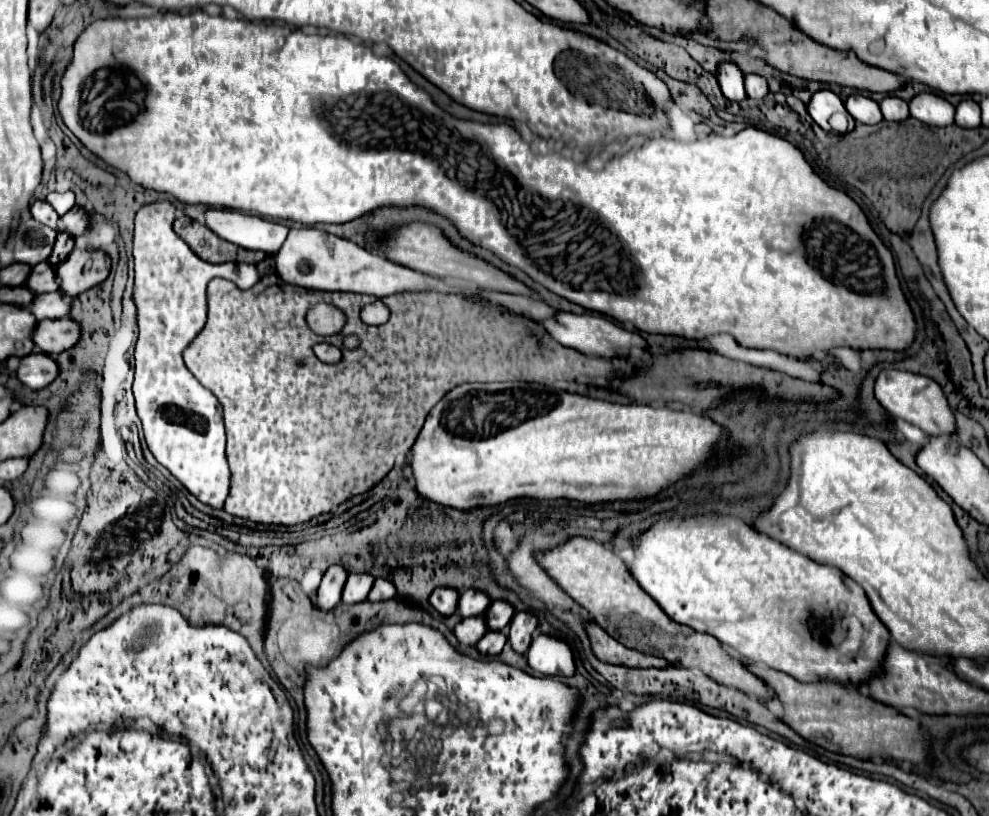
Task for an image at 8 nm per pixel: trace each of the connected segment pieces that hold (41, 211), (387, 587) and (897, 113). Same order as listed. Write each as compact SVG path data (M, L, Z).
M35 200L29 210L34 219L52 229L57 229L60 217L47 201Z
M375 579L373 589L369 593L369 601L385 601L395 597L395 585L391 585L391 581L387 579Z
M887 95L881 101L881 113L887 121L905 121L909 117L909 103L897 95Z

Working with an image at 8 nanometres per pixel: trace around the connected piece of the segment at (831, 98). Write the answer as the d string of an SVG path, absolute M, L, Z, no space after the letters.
M821 89L817 91L811 101L809 101L809 115L813 117L813 121L825 129L825 131L831 131L831 125L829 125L829 117L833 113L843 113L847 115L847 109L843 105L843 101L829 89Z

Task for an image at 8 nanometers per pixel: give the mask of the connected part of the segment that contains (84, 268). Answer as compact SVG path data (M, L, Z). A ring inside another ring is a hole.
M73 249L71 255L57 267L57 277L63 295L75 297L105 281L109 271L111 259L107 253Z

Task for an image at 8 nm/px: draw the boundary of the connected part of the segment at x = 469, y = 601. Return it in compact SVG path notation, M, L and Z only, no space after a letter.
M467 589L459 597L459 607L457 613L461 617L473 617L473 615L483 615L487 611L487 605L491 605L491 599L487 593L479 589Z

